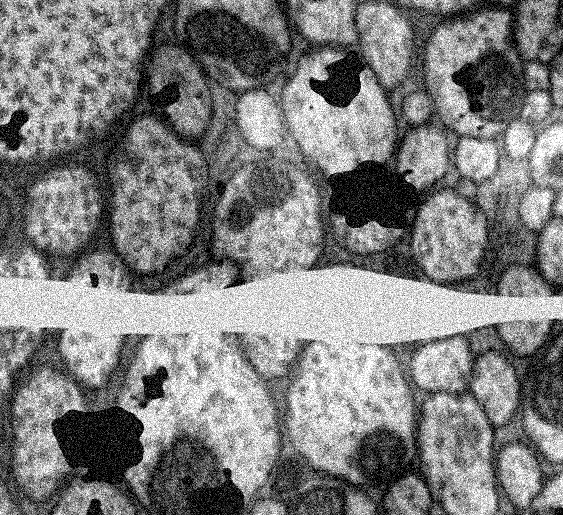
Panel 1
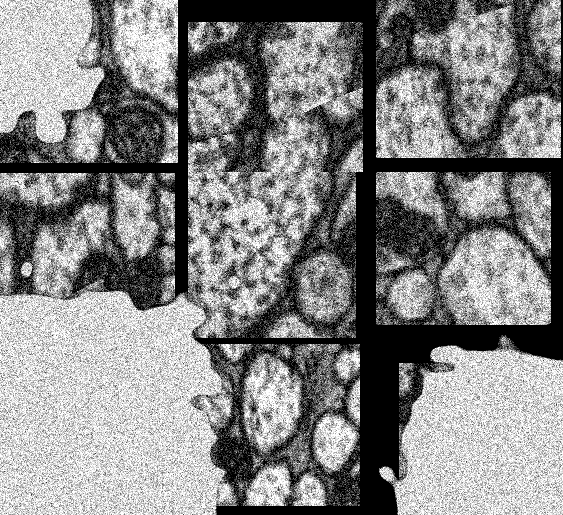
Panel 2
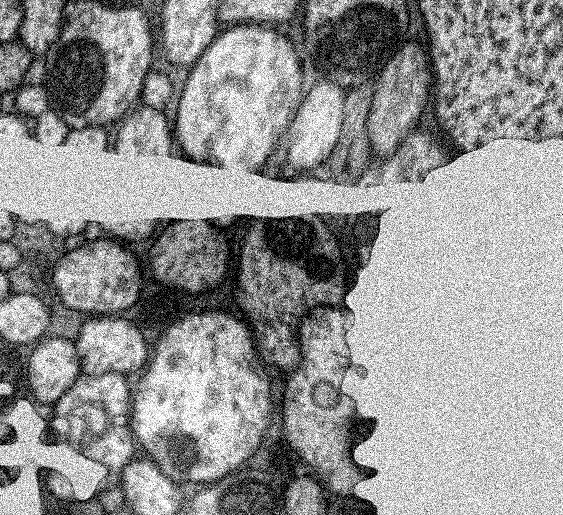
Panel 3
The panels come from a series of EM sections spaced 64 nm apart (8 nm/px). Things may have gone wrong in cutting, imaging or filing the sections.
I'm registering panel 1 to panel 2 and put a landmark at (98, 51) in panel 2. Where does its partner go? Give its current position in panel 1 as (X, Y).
(275, 439)

